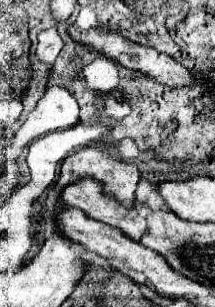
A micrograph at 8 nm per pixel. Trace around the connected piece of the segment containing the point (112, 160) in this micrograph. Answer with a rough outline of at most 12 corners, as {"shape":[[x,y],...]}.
{"shape":[[98,147],[64,159],[56,191],[82,177],[102,181],[128,207],[140,171]]}

